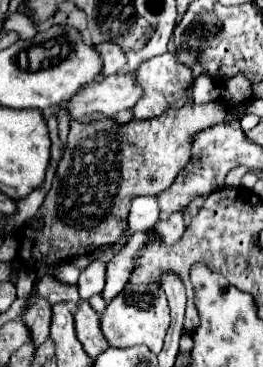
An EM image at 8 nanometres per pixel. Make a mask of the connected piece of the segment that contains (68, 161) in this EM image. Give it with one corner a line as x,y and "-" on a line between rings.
216,99
208,101
202,105
184,105
180,109
168,109
164,115
154,117
154,119
132,119
124,125
112,123
112,121
94,121
94,123
78,123
70,119
70,131
68,131
68,145
62,155
60,167
58,167
58,179
52,183
52,189
46,195
46,201
42,203
40,211
36,213
34,219
42,217
44,219
44,229
42,231
32,231
30,225
26,223
22,233
20,233
20,247
18,247
18,257
32,265
32,261
38,263
58,263
58,261
68,261
72,257
88,257
96,247
108,247
112,245
120,233
126,227
130,203
134,197
140,195
158,195
172,181
176,179
176,173
188,165
188,157
192,151
192,137
200,129
216,127
222,123
232,123
240,121
246,113
240,109
240,105
234,105
226,99

